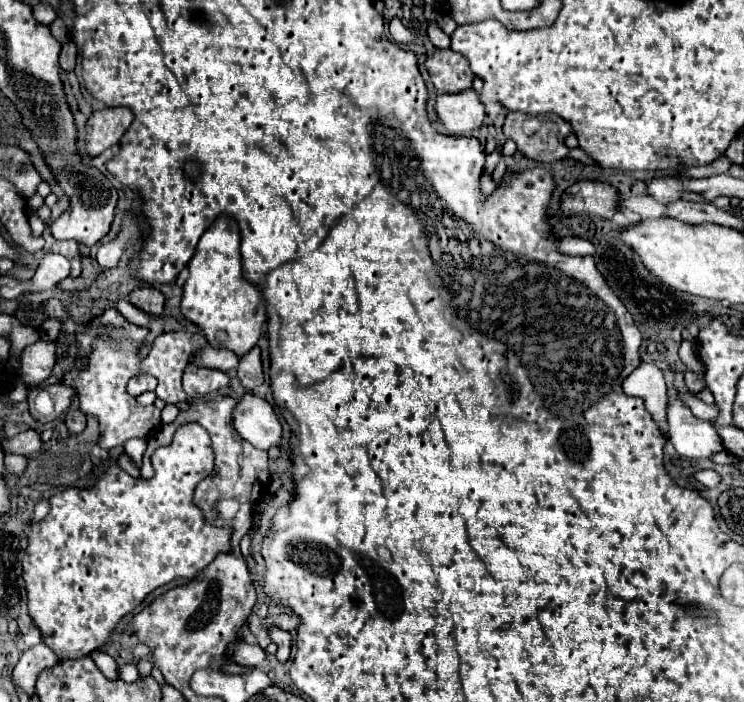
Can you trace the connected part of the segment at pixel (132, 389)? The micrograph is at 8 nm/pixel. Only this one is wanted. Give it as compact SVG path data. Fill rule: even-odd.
M148 374L135 376L135 378L129 380L129 384L127 384L127 392L129 392L133 398L137 398L139 394L154 391L157 383L157 379Z

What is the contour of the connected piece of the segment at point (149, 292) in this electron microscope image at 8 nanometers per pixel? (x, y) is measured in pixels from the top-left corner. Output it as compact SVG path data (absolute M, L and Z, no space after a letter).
M137 288L129 294L129 302L133 306L137 306L139 310L147 312L149 316L163 316L163 304L165 304L165 298L159 290L155 288Z

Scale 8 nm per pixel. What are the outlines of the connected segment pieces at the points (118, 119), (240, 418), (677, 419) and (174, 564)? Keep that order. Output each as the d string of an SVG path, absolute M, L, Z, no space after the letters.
M105 108L101 112L93 112L87 120L87 156L95 158L103 150L117 144L131 122L133 112L129 108Z
M243 394L231 416L235 430L241 438L261 450L279 446L281 424L271 408L271 404L259 396Z
M679 399L667 406L668 440L680 456L685 458L711 458L723 450L723 442L711 422L699 420Z
M189 422L175 432L169 446L155 450L155 476L151 480L135 480L117 460L111 460L93 488L67 488L51 496L49 514L25 528L27 556L23 560L23 580L29 596L29 616L45 644L61 660L85 658L95 648L105 646L117 622L133 612L153 590L175 578L191 580L217 554L230 549L232 530L207 524L201 508L193 502L195 486L211 472L213 450L209 434L197 422Z

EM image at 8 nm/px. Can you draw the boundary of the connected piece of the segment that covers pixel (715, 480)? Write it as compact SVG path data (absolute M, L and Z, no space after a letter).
M703 470L703 474L695 474L695 478L707 488L715 488L721 482L721 476L715 470Z

